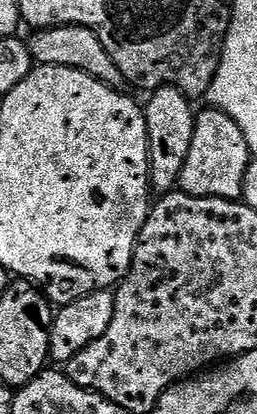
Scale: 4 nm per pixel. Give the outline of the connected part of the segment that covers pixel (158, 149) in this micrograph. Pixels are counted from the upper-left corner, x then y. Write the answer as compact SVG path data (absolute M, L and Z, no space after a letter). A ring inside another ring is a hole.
M158 87L150 92L148 103L145 103L147 116L147 144L149 145L149 169L151 170L151 190L155 193L166 193L178 188L181 169L185 169L185 157L189 157L189 145L193 145L193 129L197 114L192 100L175 87Z

